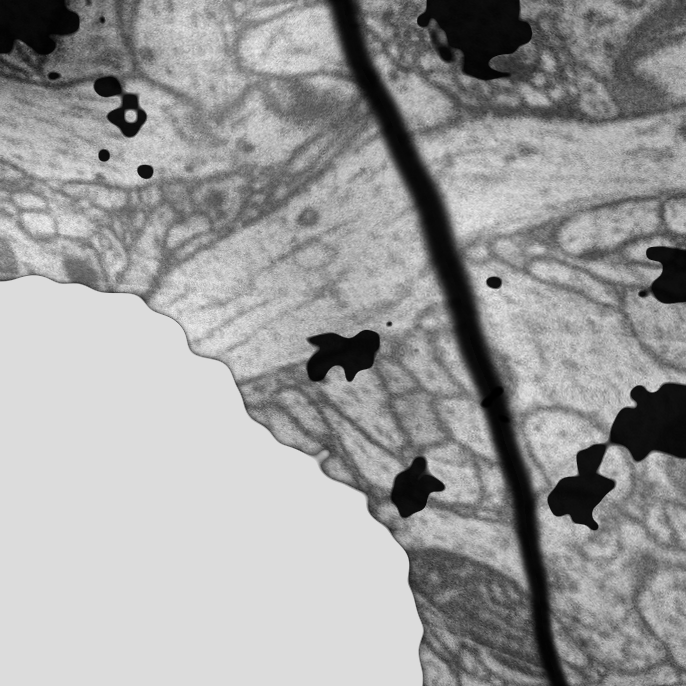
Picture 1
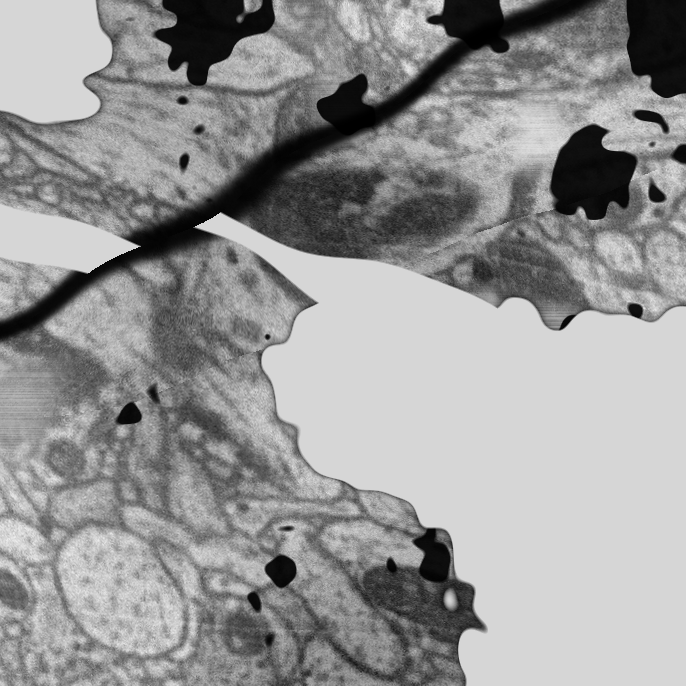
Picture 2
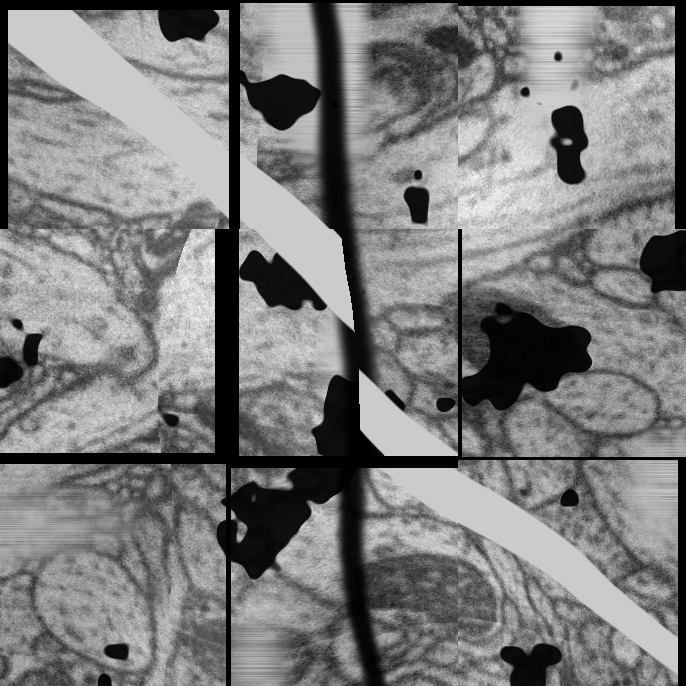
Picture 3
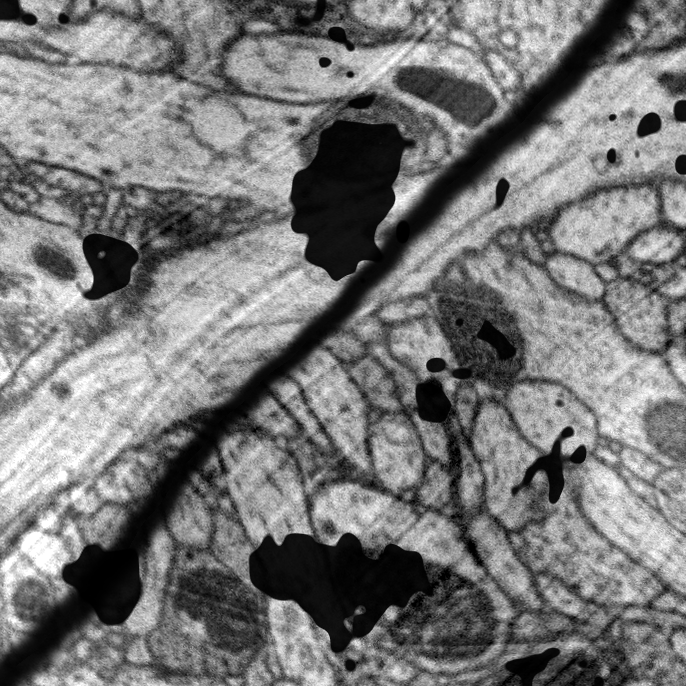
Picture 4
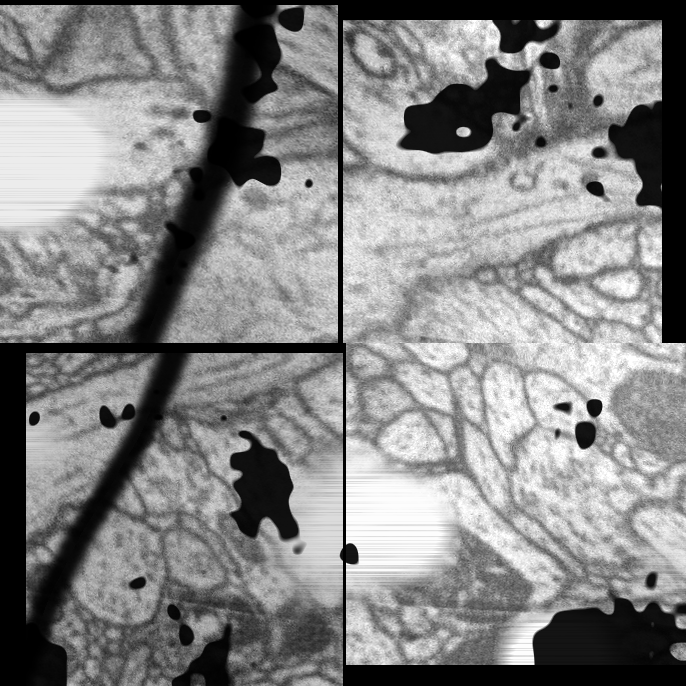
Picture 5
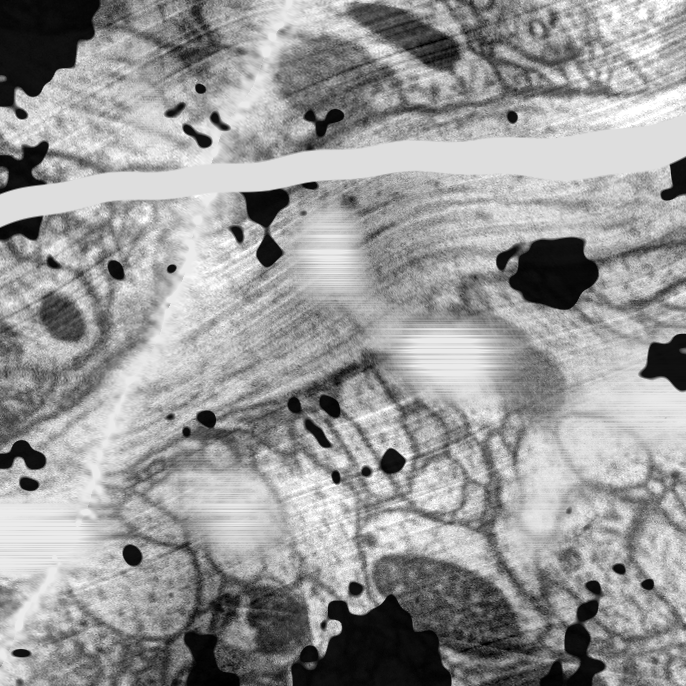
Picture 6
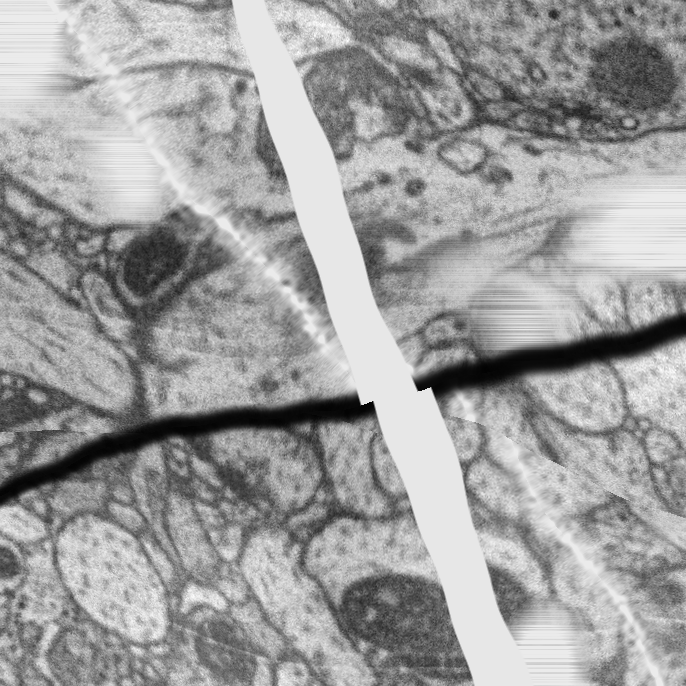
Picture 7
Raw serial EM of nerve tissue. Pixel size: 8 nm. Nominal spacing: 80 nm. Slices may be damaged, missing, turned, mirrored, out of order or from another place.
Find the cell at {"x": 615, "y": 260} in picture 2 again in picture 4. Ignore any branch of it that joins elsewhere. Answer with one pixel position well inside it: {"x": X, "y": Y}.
{"x": 574, "y": 275}

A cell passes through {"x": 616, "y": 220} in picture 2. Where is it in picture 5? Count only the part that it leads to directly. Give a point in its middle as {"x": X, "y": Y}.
{"x": 607, "y": 247}

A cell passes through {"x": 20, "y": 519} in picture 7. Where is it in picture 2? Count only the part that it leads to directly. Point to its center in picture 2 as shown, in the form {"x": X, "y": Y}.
{"x": 20, "y": 540}

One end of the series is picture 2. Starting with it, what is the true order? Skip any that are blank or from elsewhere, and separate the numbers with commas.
2, 7, 3, 4, 6, 1, 5

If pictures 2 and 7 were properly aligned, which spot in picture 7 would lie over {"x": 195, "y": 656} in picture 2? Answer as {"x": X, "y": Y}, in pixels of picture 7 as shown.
{"x": 178, "y": 657}

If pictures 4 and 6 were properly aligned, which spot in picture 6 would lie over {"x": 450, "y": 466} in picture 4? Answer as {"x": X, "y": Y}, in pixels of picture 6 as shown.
{"x": 492, "y": 494}

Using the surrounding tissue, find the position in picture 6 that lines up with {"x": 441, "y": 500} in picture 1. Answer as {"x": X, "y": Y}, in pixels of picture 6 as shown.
{"x": 426, "y": 511}

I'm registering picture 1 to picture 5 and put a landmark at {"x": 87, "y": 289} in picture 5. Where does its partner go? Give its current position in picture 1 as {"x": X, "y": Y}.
{"x": 83, "y": 273}

